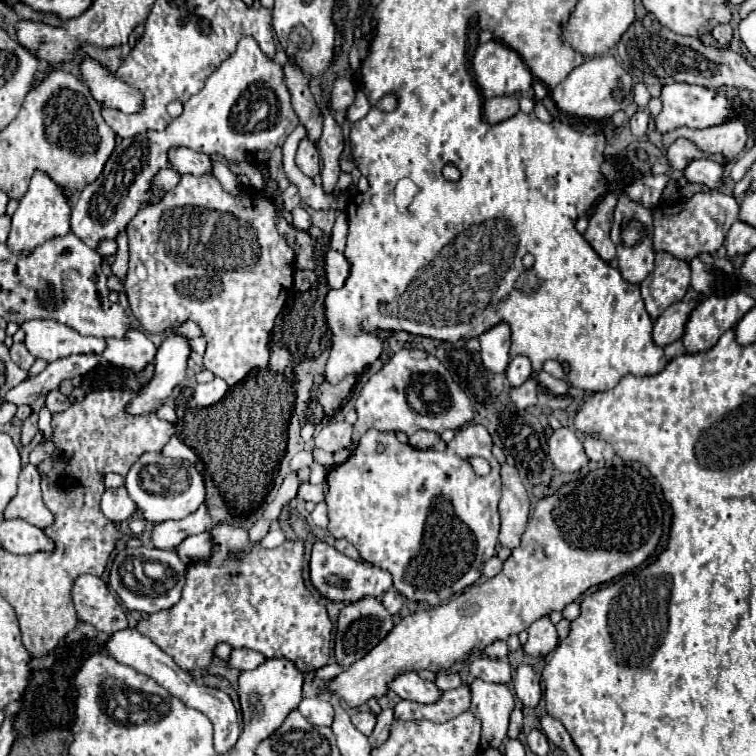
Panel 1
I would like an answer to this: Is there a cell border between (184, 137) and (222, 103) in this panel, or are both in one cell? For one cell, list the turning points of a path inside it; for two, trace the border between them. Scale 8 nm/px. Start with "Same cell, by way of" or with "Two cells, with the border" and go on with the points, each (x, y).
Same cell, by way of (203, 119)

